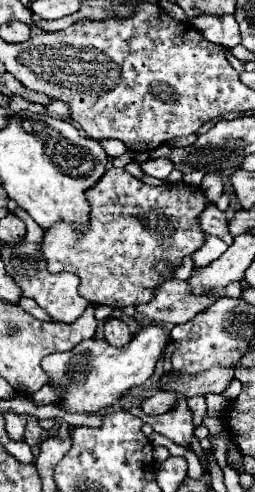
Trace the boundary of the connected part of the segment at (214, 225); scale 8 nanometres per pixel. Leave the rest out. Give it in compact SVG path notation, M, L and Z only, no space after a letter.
M214 204L208 208L208 210L204 210L202 212L202 216L200 216L200 226L202 226L202 230L206 232L206 234L210 234L210 236L218 236L220 240L224 240L228 246L232 244L232 236L230 236L230 232L228 232L228 222L226 222L226 218L224 218L224 212L220 212Z

